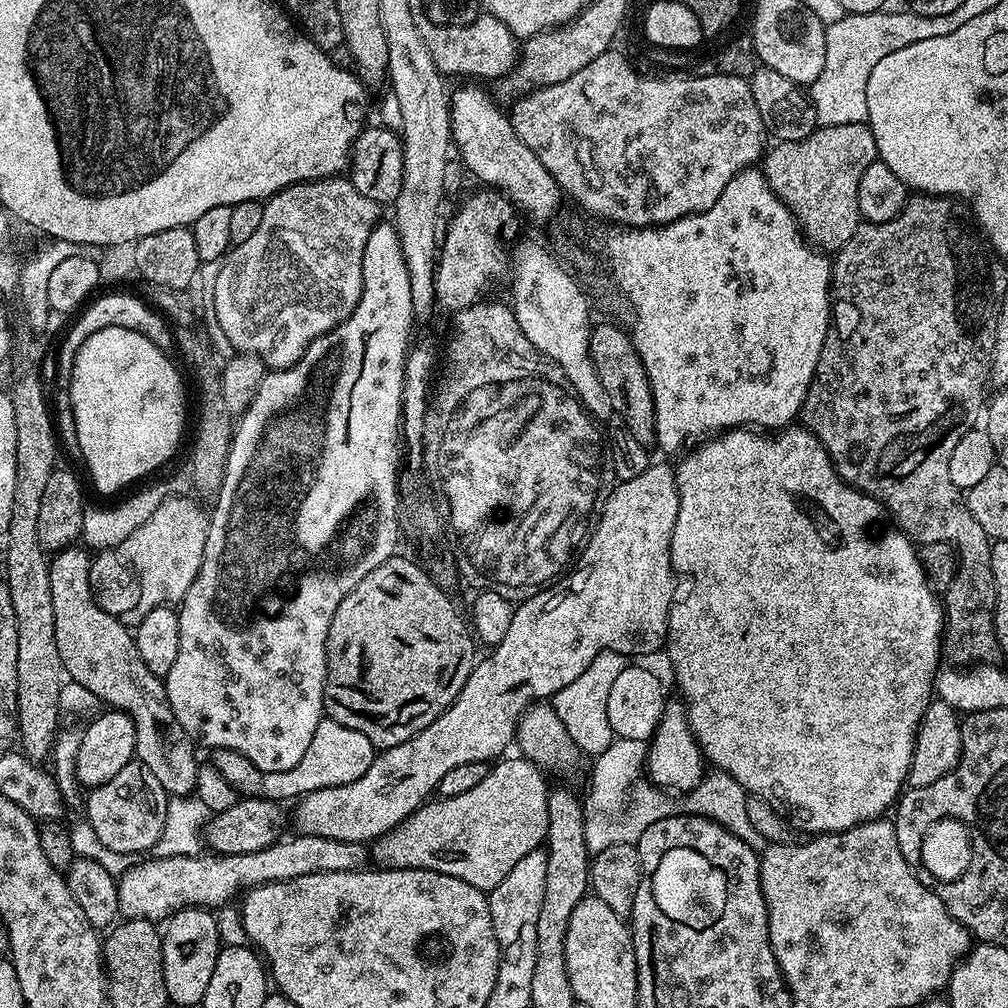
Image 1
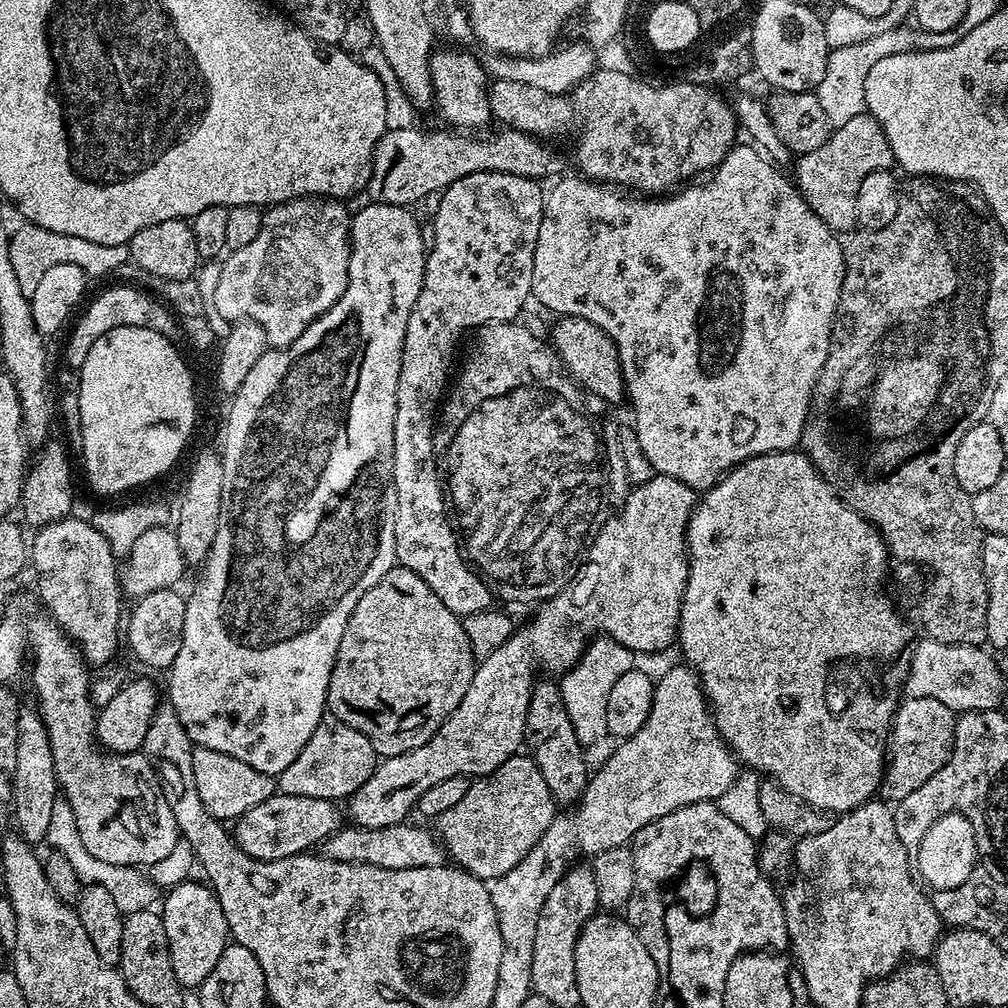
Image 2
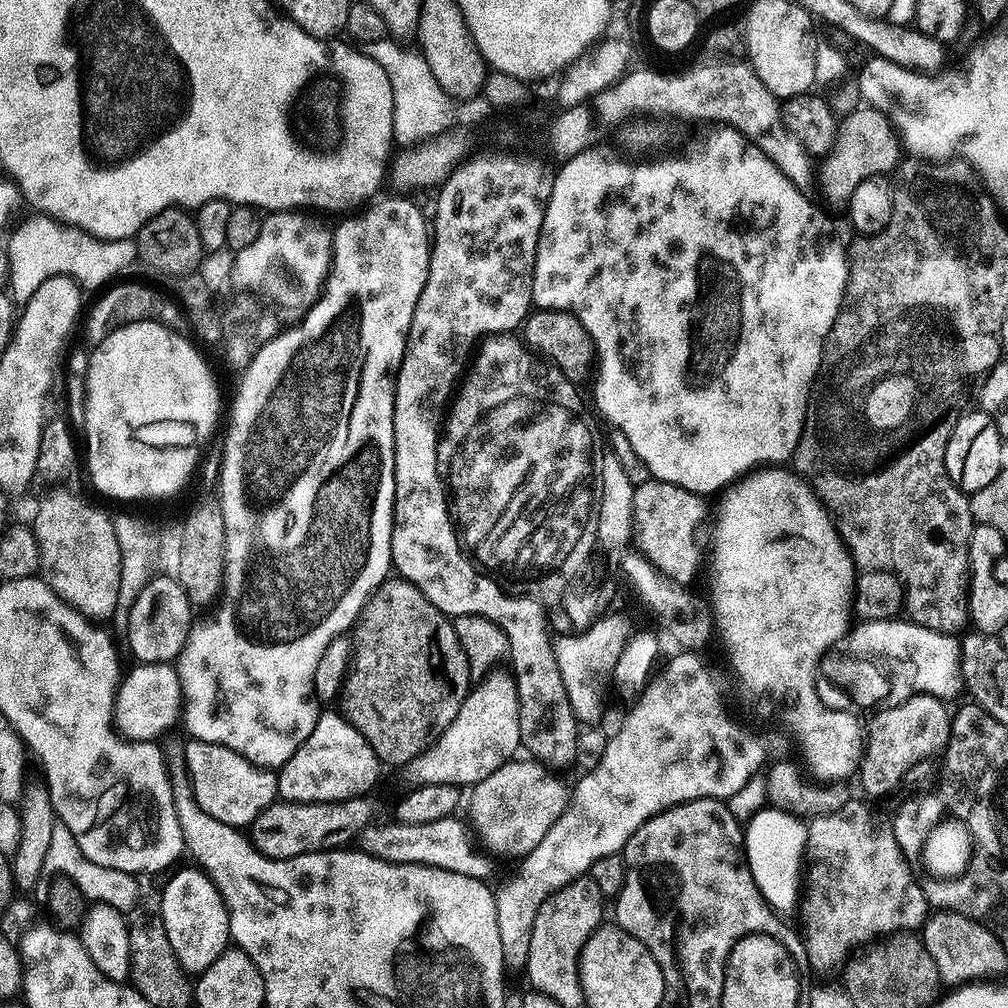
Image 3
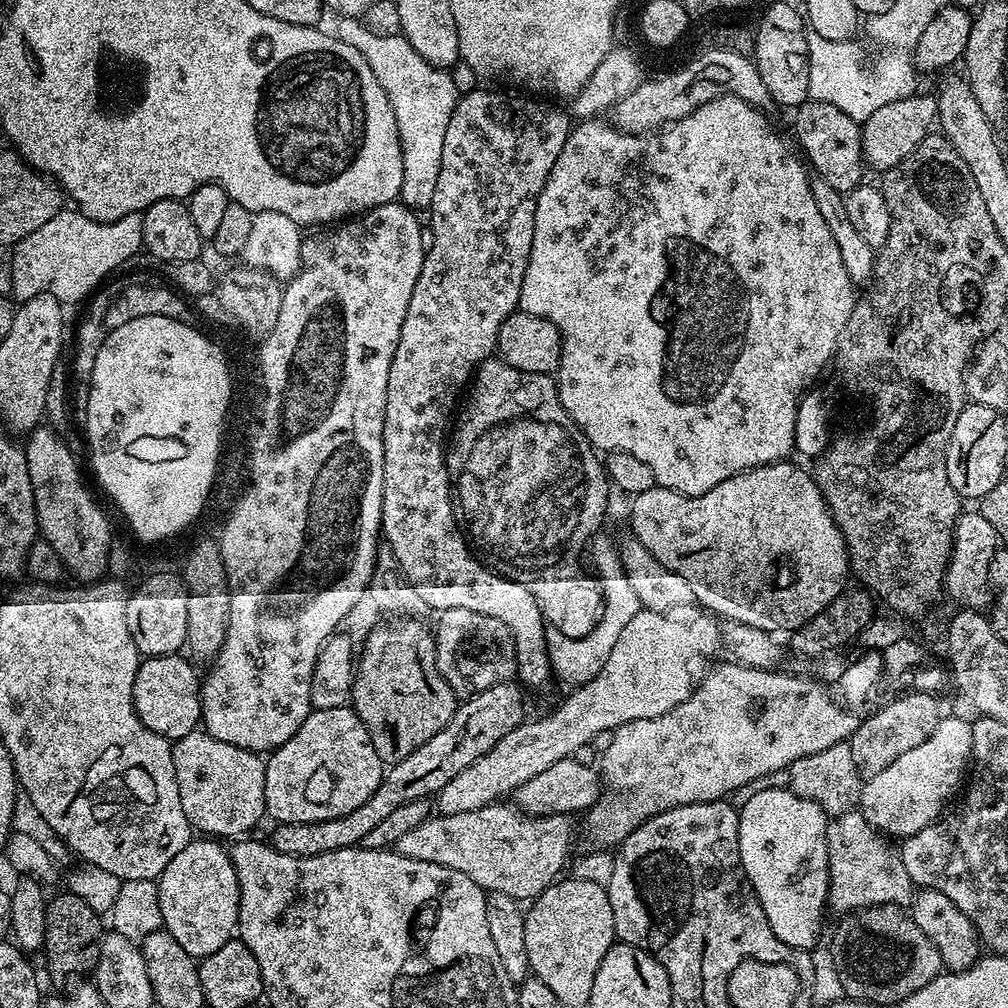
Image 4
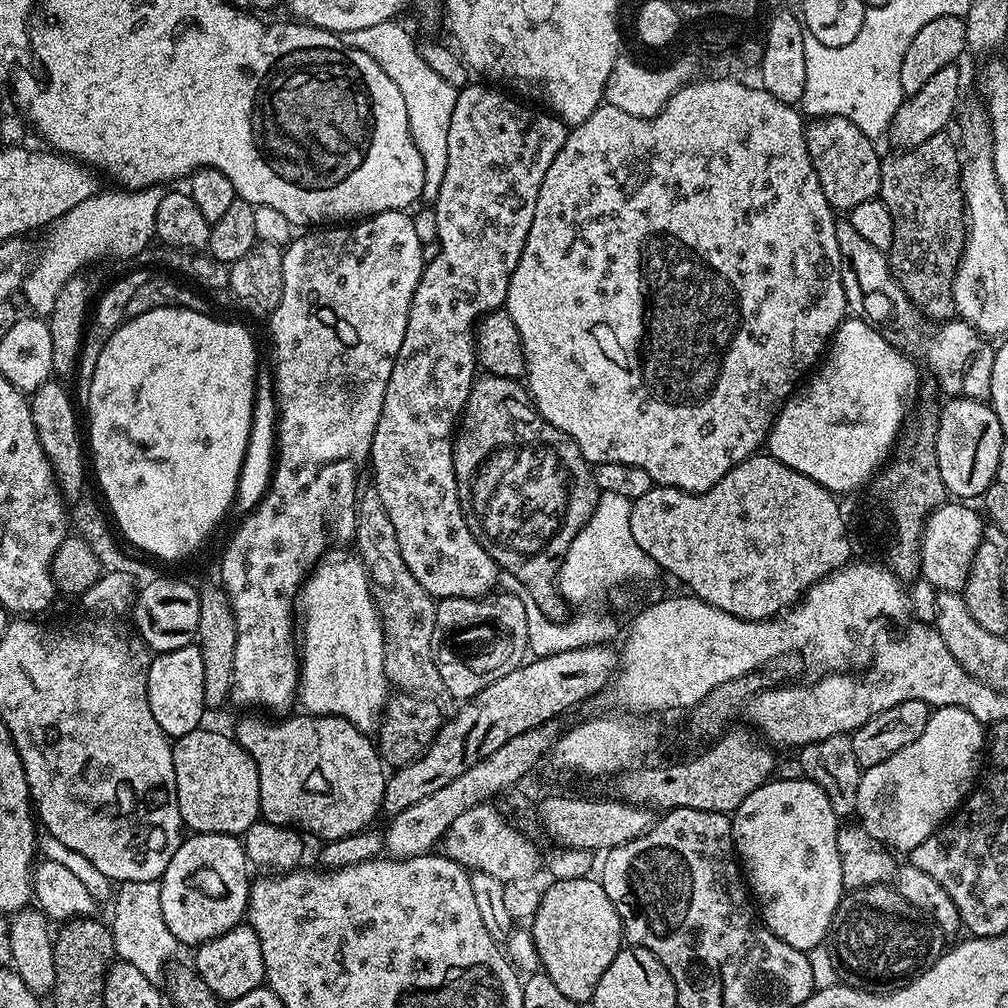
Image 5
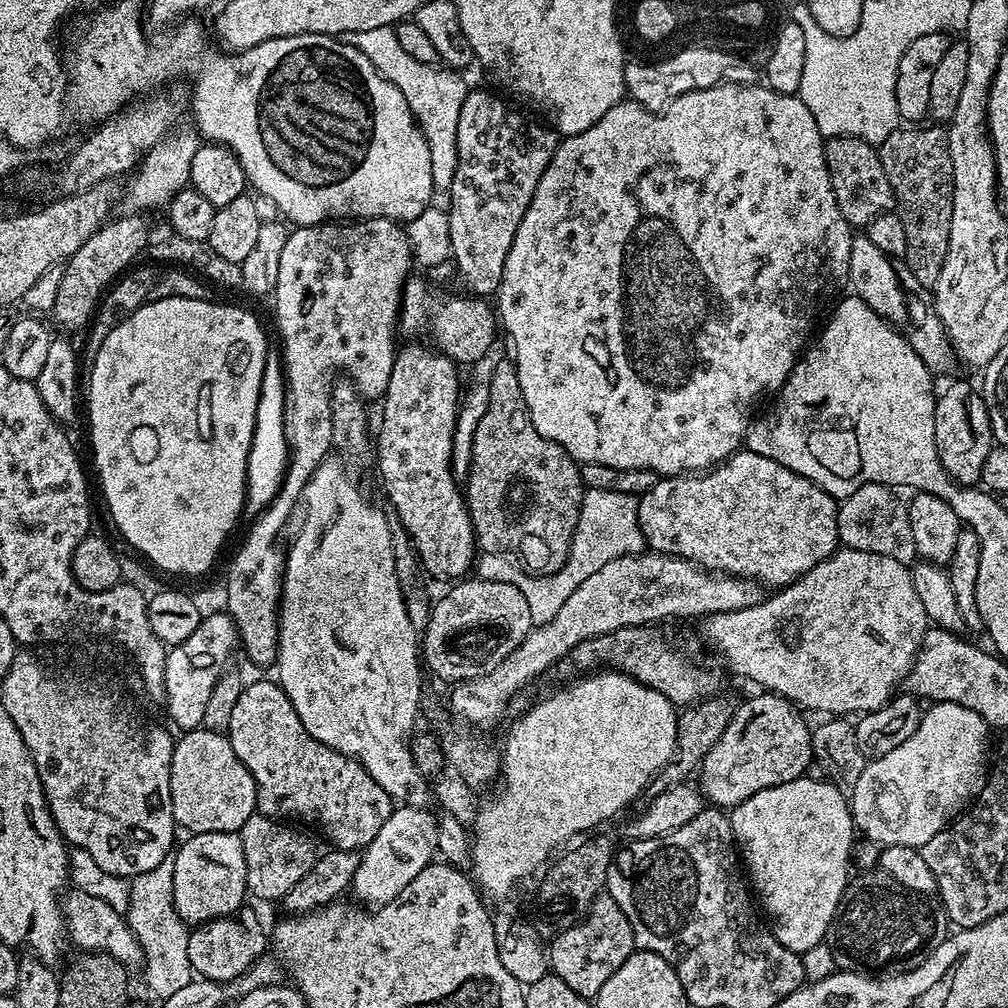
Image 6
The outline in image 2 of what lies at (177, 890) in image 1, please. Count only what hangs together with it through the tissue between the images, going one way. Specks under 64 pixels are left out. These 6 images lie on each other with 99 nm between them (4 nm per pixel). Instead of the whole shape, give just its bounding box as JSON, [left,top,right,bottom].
[318,822,445,870]

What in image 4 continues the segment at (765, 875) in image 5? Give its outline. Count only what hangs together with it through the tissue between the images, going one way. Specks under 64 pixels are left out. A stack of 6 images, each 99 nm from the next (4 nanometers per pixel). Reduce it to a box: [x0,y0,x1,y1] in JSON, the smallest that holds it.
[738,788,830,950]

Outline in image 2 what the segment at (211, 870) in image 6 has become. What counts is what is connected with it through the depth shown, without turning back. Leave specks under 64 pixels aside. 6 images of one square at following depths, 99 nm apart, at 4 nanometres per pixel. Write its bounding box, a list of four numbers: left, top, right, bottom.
[162,878,230,990]

